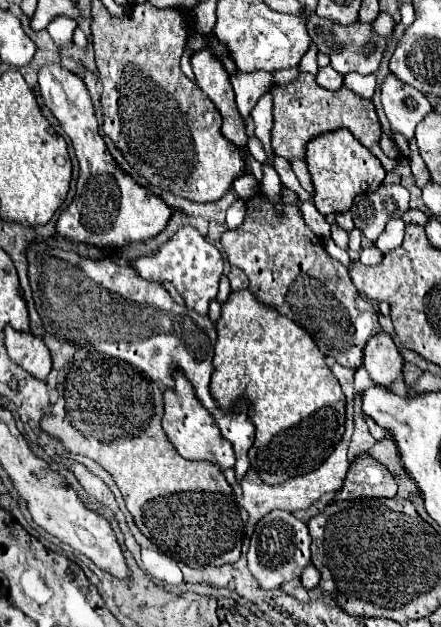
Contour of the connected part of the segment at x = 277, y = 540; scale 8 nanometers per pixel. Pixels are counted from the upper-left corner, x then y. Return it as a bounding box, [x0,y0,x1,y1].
[247,510,311,590]

